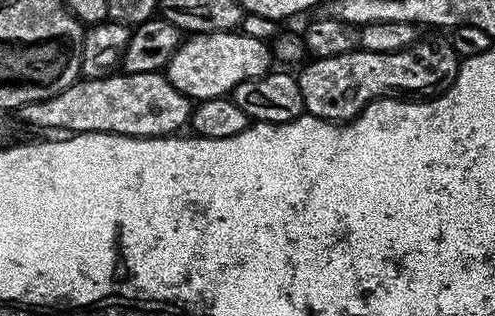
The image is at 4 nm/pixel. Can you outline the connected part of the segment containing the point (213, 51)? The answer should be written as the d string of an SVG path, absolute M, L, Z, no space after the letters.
M231 30L187 35L168 62L166 76L170 84L174 84L174 88L189 100L222 98L231 95L238 84L269 73L273 66L274 59L267 41Z

